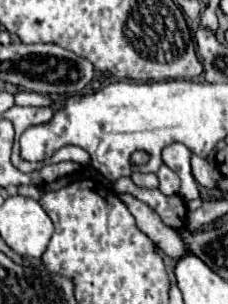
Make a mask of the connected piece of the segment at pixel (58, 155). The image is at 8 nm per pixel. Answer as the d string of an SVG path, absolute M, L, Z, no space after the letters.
M66 145L66 147L58 149L50 159L40 161L40 167L50 165L50 163L60 163L60 161L78 161L78 163L90 167L90 155L82 147L76 147L76 145Z

